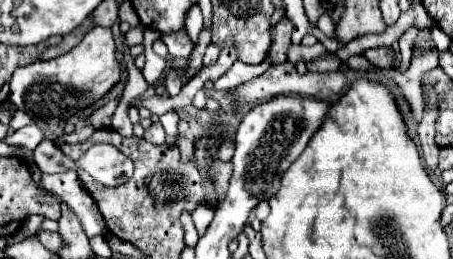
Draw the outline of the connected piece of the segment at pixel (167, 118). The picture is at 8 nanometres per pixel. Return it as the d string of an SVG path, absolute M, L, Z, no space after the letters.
M175 110L165 112L159 120L161 120L161 124L163 124L163 128L165 128L167 136L175 136L175 134L177 134L177 122L179 122L181 118L179 118L179 114L177 114Z

